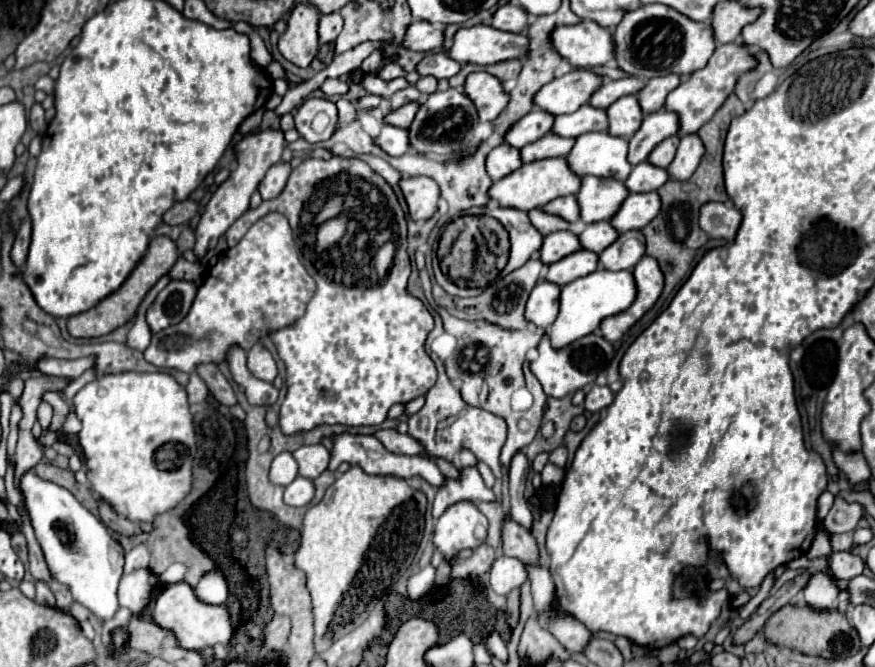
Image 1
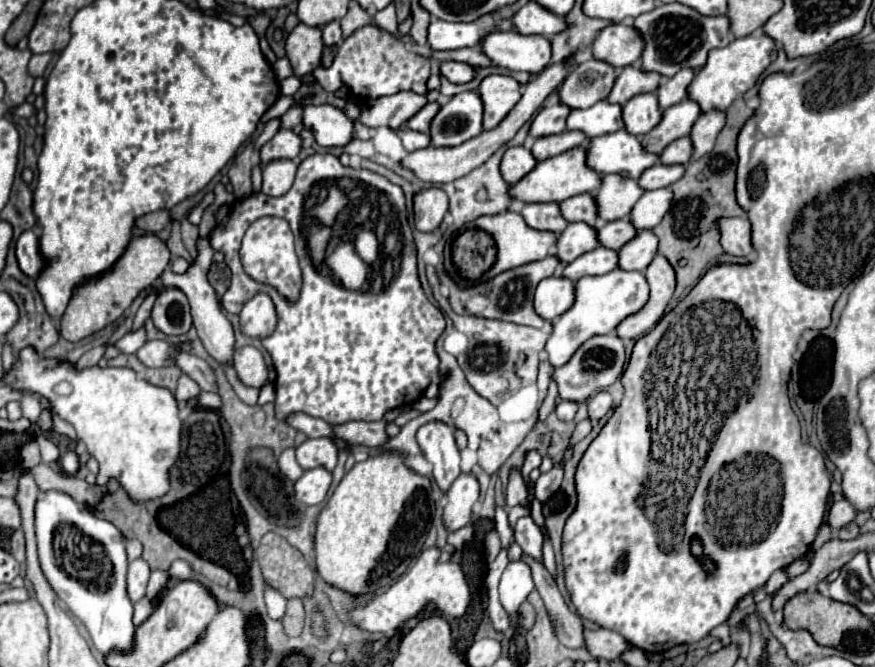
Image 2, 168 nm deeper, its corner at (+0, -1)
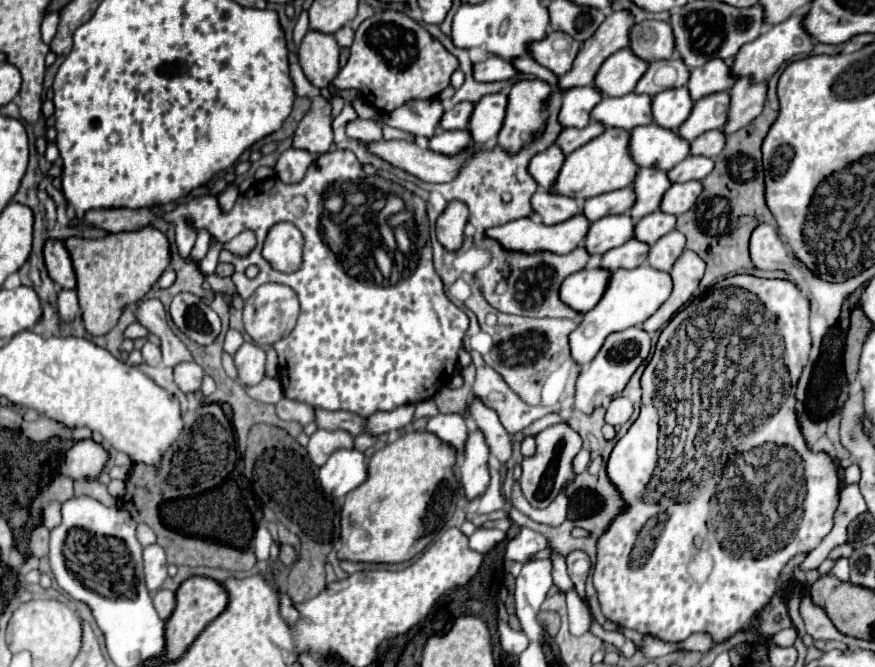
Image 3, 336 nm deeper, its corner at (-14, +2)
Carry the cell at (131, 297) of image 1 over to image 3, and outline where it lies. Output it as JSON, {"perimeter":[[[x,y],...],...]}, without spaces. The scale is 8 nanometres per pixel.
{"perimeter":[[[152,226],[136,232],[108,234],[100,240],[66,238],[64,246],[68,248],[74,264],[82,322],[86,332],[92,336],[108,334],[116,326],[116,320],[120,320],[126,306],[142,300],[172,260],[168,238]]]}

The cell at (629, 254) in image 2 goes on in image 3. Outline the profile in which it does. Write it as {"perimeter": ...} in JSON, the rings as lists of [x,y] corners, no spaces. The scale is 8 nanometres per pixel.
{"perimeter":[[[672,230],[672,232],[664,234],[654,246],[650,246],[648,264],[656,270],[668,272],[672,268],[672,264],[676,262],[676,258],[682,254],[684,242],[686,242],[686,238],[678,230]]]}

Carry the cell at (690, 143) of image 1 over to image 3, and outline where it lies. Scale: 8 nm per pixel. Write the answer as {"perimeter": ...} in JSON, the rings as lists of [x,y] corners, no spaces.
{"perimeter":[[[740,78],[730,88],[728,124],[724,124],[722,132],[732,134],[748,126],[762,112],[764,100],[766,100],[766,84],[752,84],[748,78]]]}

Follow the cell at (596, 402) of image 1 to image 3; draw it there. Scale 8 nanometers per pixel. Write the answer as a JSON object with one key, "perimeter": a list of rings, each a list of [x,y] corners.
{"perimeter":[[[616,396],[616,398],[612,398],[612,402],[610,402],[608,410],[606,410],[606,422],[612,424],[612,426],[620,426],[620,424],[628,422],[632,412],[634,412],[632,402],[628,398],[624,398],[624,396]]]}

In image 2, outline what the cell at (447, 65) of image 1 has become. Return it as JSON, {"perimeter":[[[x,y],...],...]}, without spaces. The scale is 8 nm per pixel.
{"perimeter":[[[448,61],[440,65],[440,73],[450,79],[452,83],[468,83],[476,77],[476,67],[468,65],[468,63],[456,63],[456,61]]]}

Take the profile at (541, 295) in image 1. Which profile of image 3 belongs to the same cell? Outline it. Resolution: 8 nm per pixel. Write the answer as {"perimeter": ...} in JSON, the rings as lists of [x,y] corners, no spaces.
{"perimeter":[[[602,268],[574,272],[562,282],[560,300],[564,300],[564,304],[568,304],[572,310],[584,314],[598,304],[606,290],[608,278],[610,272]]]}

